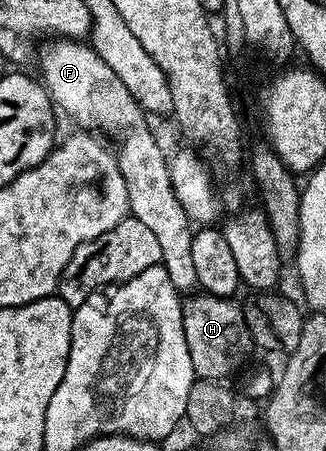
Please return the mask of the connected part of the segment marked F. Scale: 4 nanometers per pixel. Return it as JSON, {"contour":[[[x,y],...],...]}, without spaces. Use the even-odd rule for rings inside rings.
{"contour":[[[57,39],[52,42],[53,49],[40,50],[41,69],[45,72],[43,84],[49,93],[49,100],[53,102],[58,110],[61,109],[69,117],[74,117],[78,121],[78,126],[89,131],[100,131],[105,133],[125,133],[125,138],[121,141],[121,149],[116,150],[117,162],[123,171],[123,179],[127,183],[129,191],[129,211],[132,217],[139,219],[139,223],[144,223],[148,229],[154,233],[156,241],[159,243],[161,252],[161,264],[164,265],[167,275],[171,275],[171,283],[177,288],[177,292],[182,295],[189,295],[198,288],[195,275],[194,260],[191,255],[192,237],[195,232],[194,222],[190,221],[183,203],[173,190],[173,180],[169,170],[170,158],[165,157],[161,150],[161,145],[157,142],[155,134],[149,130],[146,114],[143,112],[140,103],[132,95],[132,91],[124,86],[120,75],[116,74],[104,62],[93,49],[93,47],[81,39]]]}

